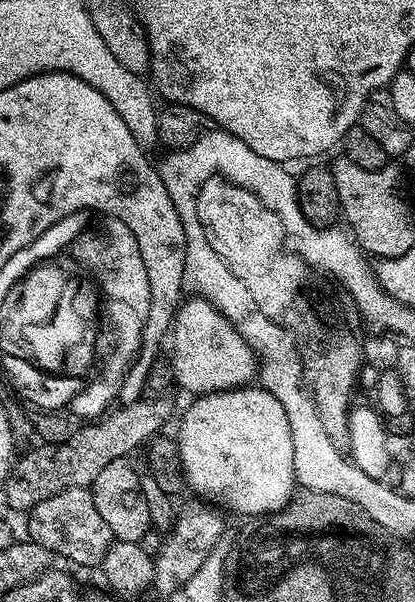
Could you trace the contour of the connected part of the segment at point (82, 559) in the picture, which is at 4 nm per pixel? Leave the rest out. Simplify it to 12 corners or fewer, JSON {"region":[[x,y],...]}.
{"region":[[89,489],[28,510],[28,536],[58,558],[100,566],[115,540]]}

